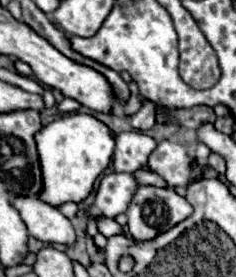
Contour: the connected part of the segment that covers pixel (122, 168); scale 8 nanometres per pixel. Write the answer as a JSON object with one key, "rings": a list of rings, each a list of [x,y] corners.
{"rings":[[[121,132],[115,138],[115,154],[113,168],[115,172],[137,172],[149,170],[147,158],[155,150],[157,142],[143,132]]]}

